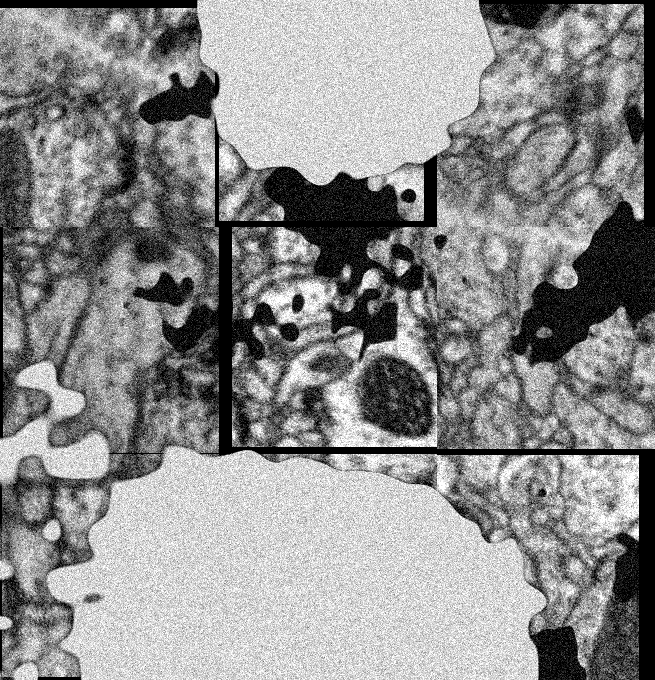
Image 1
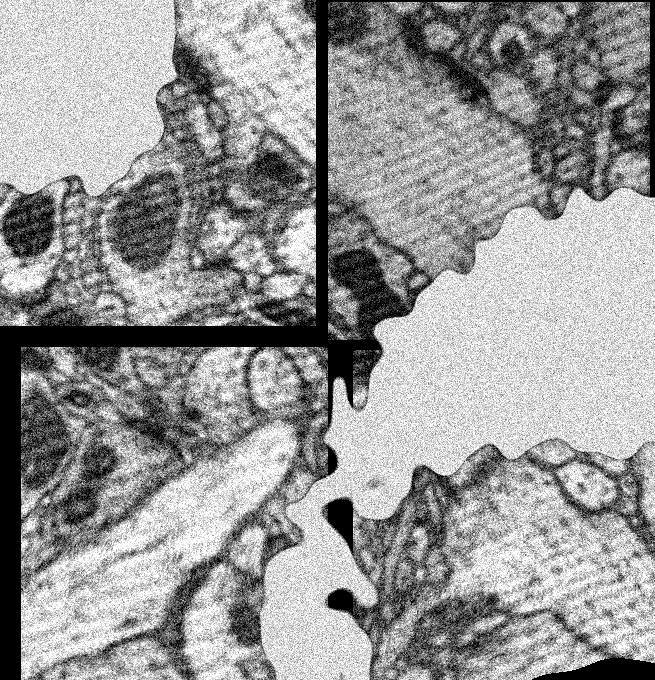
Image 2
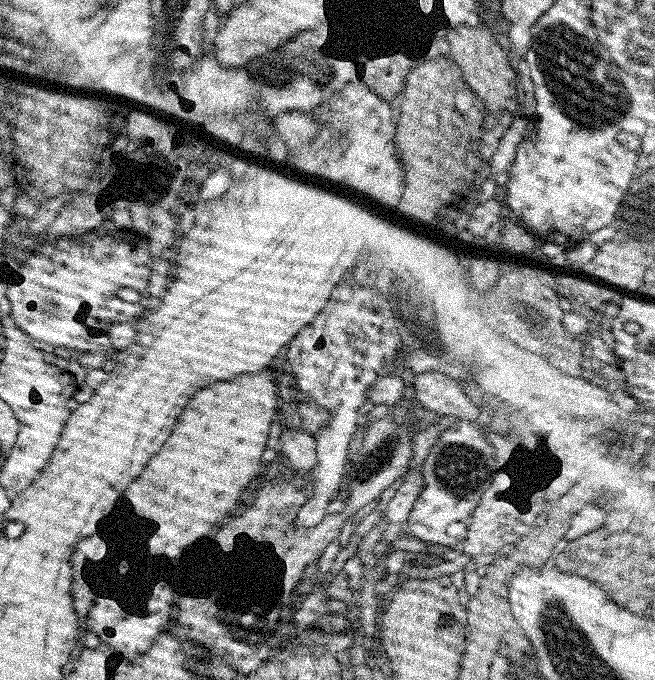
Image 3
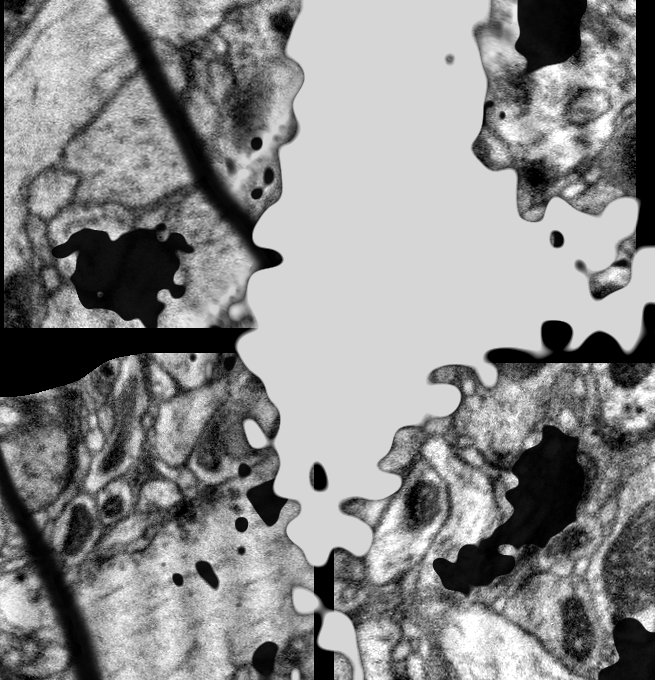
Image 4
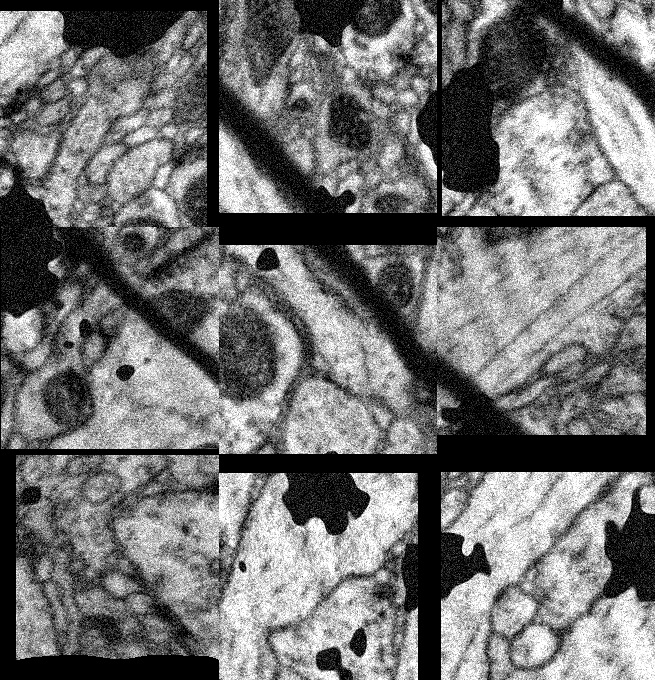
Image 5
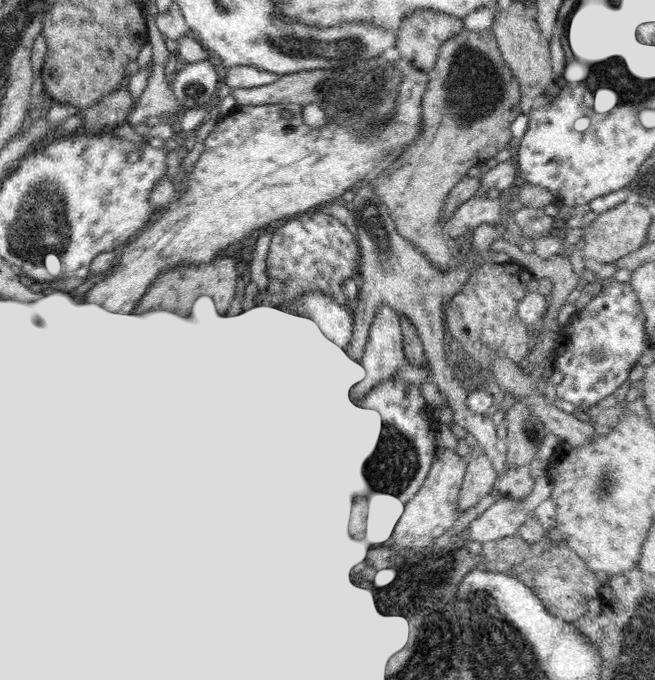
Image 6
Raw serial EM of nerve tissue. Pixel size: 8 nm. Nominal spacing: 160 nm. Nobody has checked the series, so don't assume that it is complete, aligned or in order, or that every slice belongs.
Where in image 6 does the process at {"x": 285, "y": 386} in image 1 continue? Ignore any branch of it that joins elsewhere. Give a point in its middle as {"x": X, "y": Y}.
{"x": 386, "y": 348}

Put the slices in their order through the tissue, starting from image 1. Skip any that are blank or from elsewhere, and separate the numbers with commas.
1, 6, 3, 4, 2, 5

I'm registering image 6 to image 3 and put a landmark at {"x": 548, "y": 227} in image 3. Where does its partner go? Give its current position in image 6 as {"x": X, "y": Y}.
{"x": 568, "y": 181}

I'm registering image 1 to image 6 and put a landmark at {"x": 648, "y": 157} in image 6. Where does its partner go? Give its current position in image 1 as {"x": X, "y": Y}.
{"x": 579, "y": 69}

